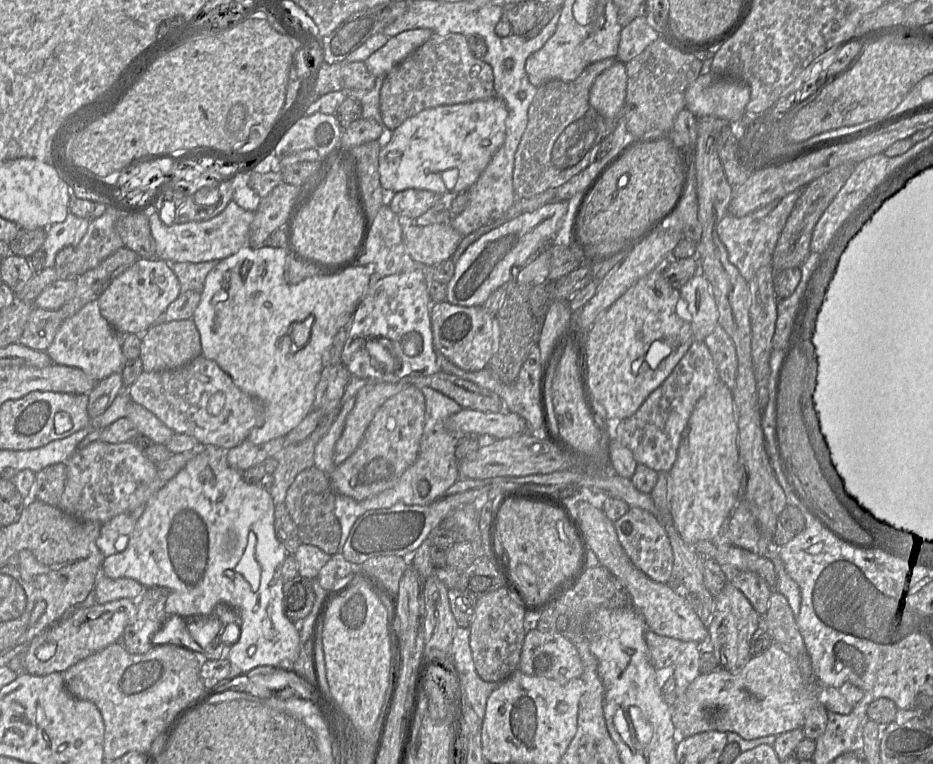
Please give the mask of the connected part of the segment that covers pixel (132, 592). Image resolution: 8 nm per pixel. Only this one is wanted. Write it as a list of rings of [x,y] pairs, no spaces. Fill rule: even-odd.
[[[100,575],[93,589],[97,604],[128,598],[134,600],[142,593],[144,587],[130,578],[111,579]]]

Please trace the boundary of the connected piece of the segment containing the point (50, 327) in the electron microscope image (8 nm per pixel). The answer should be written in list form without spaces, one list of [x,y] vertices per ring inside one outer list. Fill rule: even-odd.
[[[34,307],[18,343],[34,350],[46,351],[65,320],[58,310]]]

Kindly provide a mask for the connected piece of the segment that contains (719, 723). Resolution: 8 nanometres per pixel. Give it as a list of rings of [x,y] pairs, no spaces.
[[[773,642],[765,652],[751,658],[736,672],[717,668],[712,673],[700,674],[682,695],[676,695],[676,702],[672,707],[672,722],[679,736],[684,738],[702,732],[719,731],[734,732],[745,740],[752,740],[771,735],[778,736],[802,728],[810,710],[818,704],[824,705],[828,712],[847,715],[862,697],[863,692],[849,682],[840,687],[825,685],[818,679],[815,682],[806,682],[795,660]]]

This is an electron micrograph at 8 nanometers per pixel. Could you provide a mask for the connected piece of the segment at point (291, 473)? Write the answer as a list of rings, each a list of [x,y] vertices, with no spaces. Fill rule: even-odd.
[[[323,415],[315,430],[304,441],[284,446],[273,457],[277,468],[273,475],[274,482],[269,490],[275,505],[284,504],[286,493],[296,476],[314,465],[314,450],[317,442],[327,433],[334,415]]]

